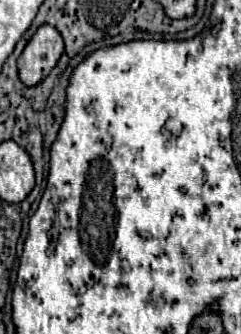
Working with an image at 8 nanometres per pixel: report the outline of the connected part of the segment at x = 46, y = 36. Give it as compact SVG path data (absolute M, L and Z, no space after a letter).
M42 25L18 59L20 81L28 87L42 83L64 53L62 35L52 25Z

